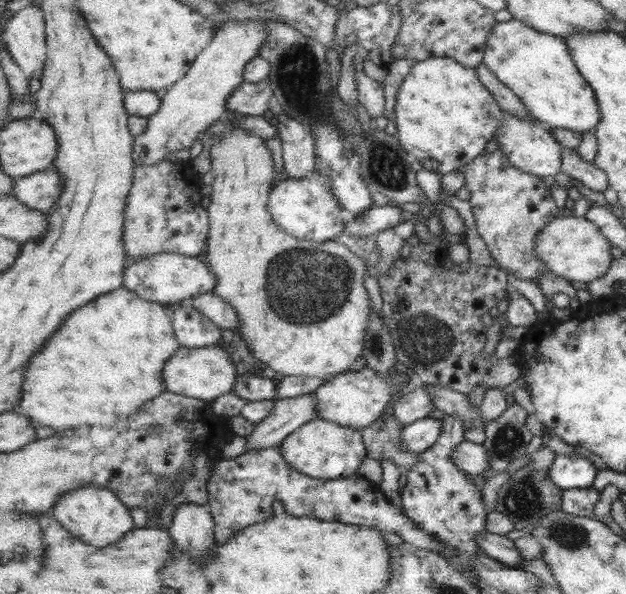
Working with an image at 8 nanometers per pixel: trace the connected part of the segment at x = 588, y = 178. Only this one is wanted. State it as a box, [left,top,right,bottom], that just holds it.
[559,148,608,192]

